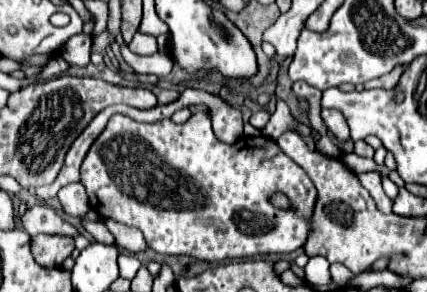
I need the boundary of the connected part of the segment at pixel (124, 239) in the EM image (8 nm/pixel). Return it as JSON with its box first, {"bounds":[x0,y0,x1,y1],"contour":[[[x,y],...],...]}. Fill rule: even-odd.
{"bounds":[102,219,148,253],"contour":[[[102,219],[102,223],[108,227],[108,231],[116,237],[116,245],[122,249],[130,249],[132,253],[136,251],[144,251],[148,249],[144,243],[144,235],[140,235],[140,231],[136,231],[134,227],[116,223],[112,219]]]}

